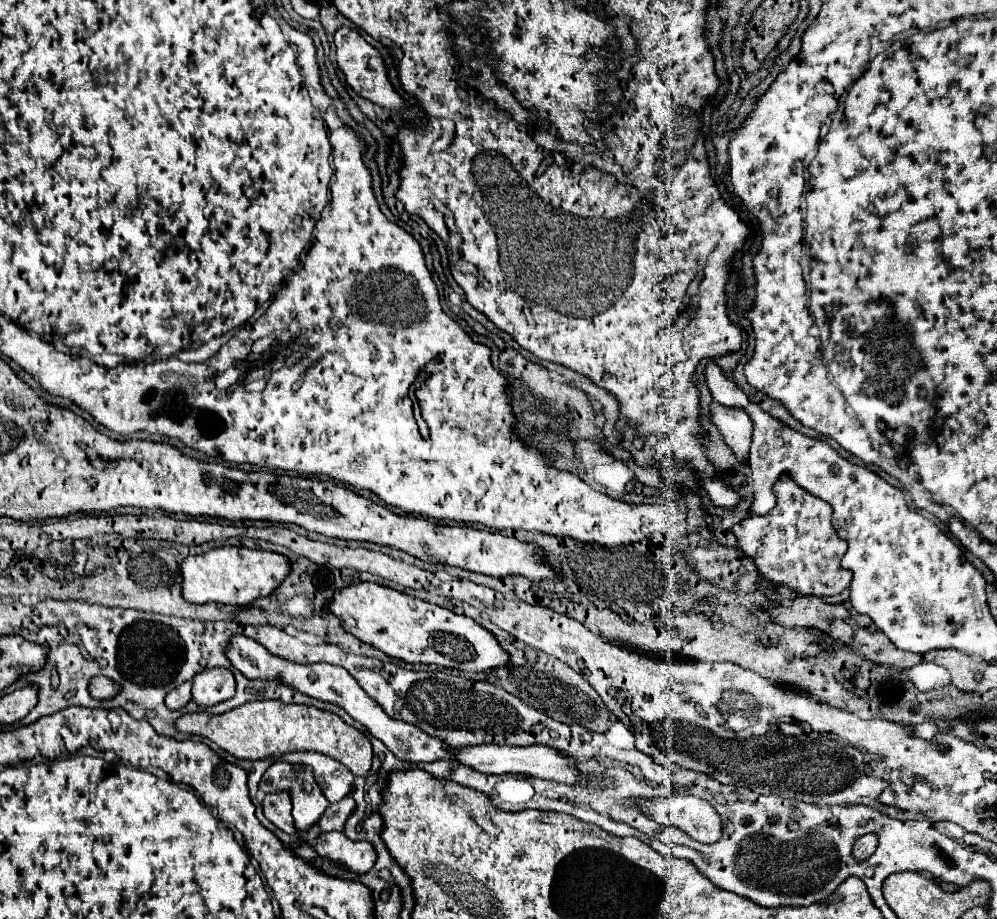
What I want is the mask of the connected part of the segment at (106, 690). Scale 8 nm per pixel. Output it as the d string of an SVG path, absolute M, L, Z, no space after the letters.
M95 676L91 680L91 686L89 686L89 694L97 700L109 700L109 698L115 698L115 694L119 692L119 686L111 680L111 678L105 678L105 676Z

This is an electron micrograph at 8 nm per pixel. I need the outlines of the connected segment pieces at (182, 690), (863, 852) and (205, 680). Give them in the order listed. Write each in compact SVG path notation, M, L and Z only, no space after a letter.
M183 682L179 688L171 690L171 692L165 696L165 704L167 704L171 710L181 710L189 700L191 700L191 682Z
M865 834L859 838L859 842L855 842L853 856L857 856L857 860L865 860L865 856L871 856L875 852L877 844L879 844L877 834Z
M211 668L199 672L193 680L193 698L201 706L213 706L235 696L235 678L231 670Z

